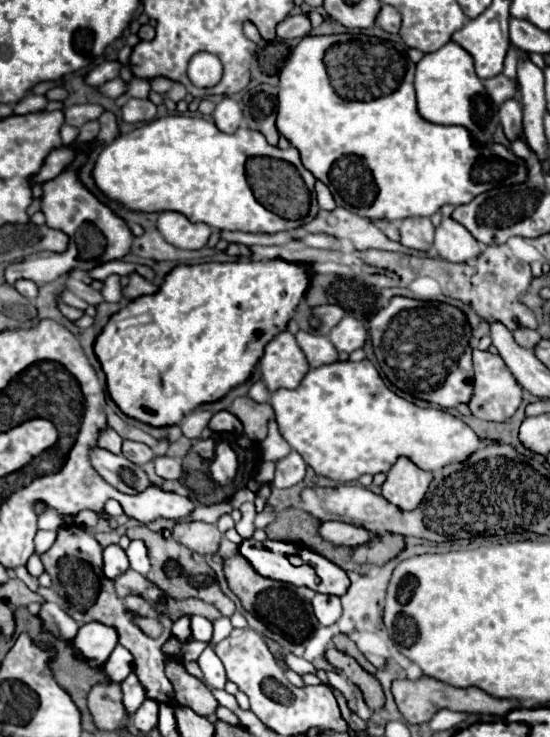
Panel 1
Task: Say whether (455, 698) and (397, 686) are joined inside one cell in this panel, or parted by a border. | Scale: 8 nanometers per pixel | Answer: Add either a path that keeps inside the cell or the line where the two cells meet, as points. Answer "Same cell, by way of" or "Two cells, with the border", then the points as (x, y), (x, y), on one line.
Same cell, by way of (426, 691)

